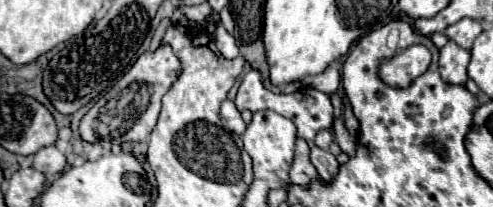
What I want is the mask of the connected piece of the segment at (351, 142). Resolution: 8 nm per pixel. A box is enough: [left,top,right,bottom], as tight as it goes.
[335,118,357,154]

